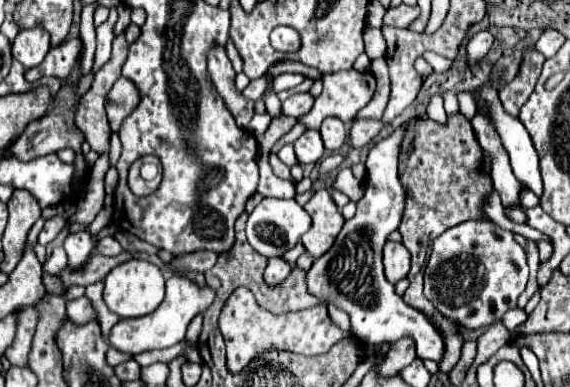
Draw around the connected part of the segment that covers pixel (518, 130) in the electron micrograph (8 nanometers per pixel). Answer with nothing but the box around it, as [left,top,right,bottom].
[472,83,542,197]

